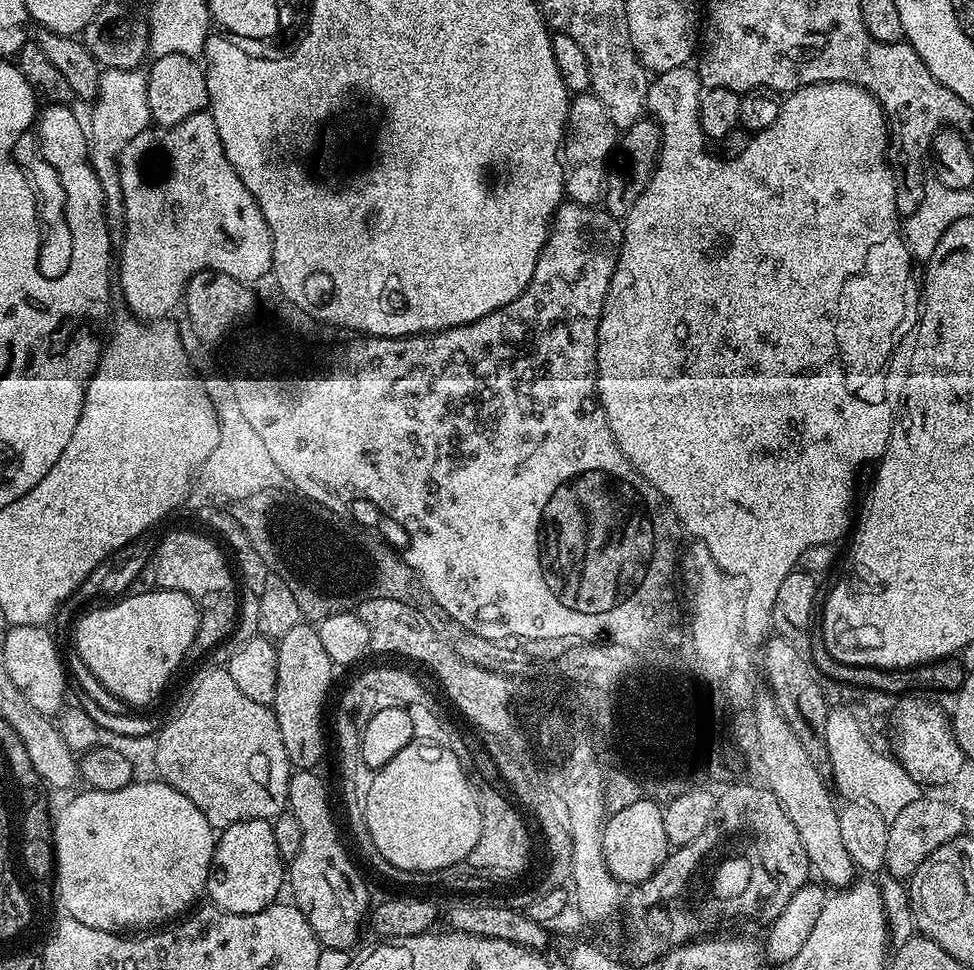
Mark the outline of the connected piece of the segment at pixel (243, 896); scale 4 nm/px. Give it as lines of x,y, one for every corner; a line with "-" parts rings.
247,820
234,822
234,826
219,833
216,849
212,855
212,869
208,872
206,896
215,907
234,914
254,914
277,903
280,887
286,884
286,863
279,856
278,845
274,840
272,824
267,820

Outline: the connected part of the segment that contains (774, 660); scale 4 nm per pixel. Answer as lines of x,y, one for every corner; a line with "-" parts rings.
769,637
762,650
762,672
769,684
768,690
774,697
779,712
786,719
786,724
793,731
794,738
801,743
801,747
809,755
810,762
818,768
829,762
829,752
826,746
827,735
824,734
824,706
814,676
804,664
804,660
800,660
800,656
790,646
781,642
779,637

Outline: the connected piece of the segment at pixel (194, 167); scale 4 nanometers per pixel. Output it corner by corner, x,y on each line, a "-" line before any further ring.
211,111
195,112
182,122
178,122
169,128
149,126
138,138
134,138
125,146
120,155
120,185
122,186
122,198
124,199
124,226
122,237
124,241
118,244
118,268
120,264
120,292
124,300
133,308
135,315
145,322
156,322
164,316
172,307
179,305
184,298
184,288
190,282
190,278
199,272
221,272
230,274
230,278
241,282
252,282
248,280
260,280
272,271
272,235
270,226
250,190
238,178
234,166
226,158
222,150
222,138
218,138
218,126
214,122

